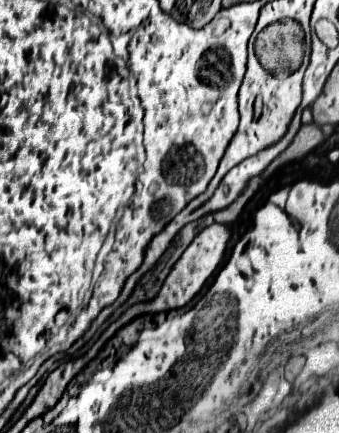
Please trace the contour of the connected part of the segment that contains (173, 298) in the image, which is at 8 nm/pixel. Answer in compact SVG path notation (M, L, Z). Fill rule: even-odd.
M212 223L212 225L204 227L194 237L194 241L188 245L188 249L182 253L180 259L175 263L158 295L154 299L150 299L150 301L136 303L132 309L134 311L144 311L144 313L158 313L158 311L170 311L170 309L184 307L202 289L202 285L214 273L214 269L220 265L220 259L224 255L228 237L230 237L230 231L228 231L226 225Z

